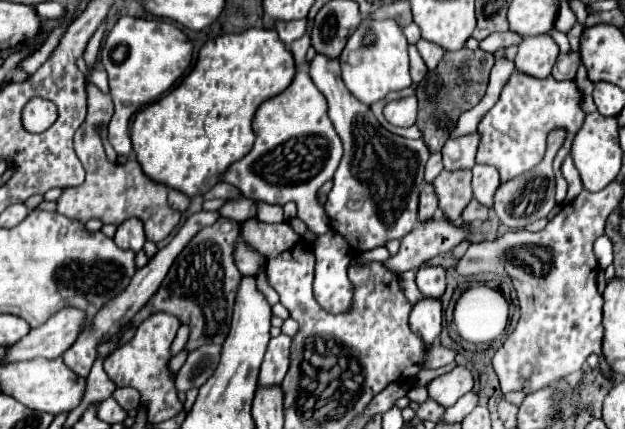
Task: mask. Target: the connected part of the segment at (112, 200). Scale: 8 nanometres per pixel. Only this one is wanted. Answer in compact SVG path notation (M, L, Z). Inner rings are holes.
M88 83L86 91L88 91L88 115L82 127L74 135L74 149L86 169L86 181L78 187L64 189L62 197L58 199L58 213L82 223L90 221L92 217L98 217L104 223L114 223L114 225L120 225L124 219L138 217L146 225L148 241L158 243L166 239L182 217L180 211L176 209L172 211L172 207L168 205L168 199L166 199L168 187L150 183L150 179L146 179L138 161L126 161L124 165L108 161L100 135L96 133L96 125L110 123L114 113L112 99L108 93L102 93L94 83Z

